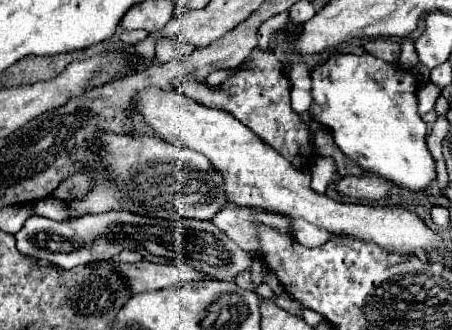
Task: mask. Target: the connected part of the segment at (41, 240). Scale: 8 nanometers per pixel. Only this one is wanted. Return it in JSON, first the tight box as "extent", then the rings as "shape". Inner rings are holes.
{"extent":[16,212,254,280],"shape":[[[104,212],[86,214],[66,222],[56,222],[44,216],[30,216],[20,232],[16,232],[16,246],[22,254],[46,260],[60,268],[74,268],[80,264],[90,264],[96,260],[110,260],[118,256],[124,248],[136,250],[148,262],[168,262],[168,264],[188,264],[206,276],[216,280],[234,280],[242,270],[248,270],[254,258],[248,252],[240,252],[224,232],[220,232],[212,222],[202,220],[160,220],[138,216],[132,212]],[[52,242],[70,242],[70,252],[56,252]]]}

